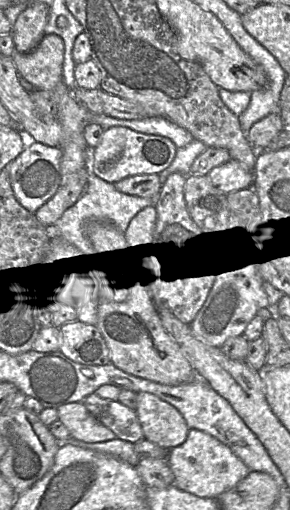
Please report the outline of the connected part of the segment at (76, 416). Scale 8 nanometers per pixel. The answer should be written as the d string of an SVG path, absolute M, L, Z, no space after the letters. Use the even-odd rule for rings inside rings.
M82 402L64 404L57 408L58 420L69 430L70 436L86 443L105 442L116 435L100 423Z

